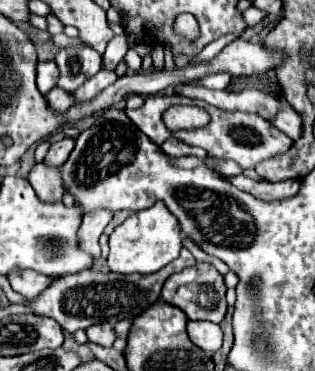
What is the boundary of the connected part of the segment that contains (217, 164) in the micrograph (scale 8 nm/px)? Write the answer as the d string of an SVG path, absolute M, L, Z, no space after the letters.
M212 158L212 162L214 162L214 170L216 170L218 174L222 174L224 178L232 178L232 176L236 176L236 174L240 174L240 172L242 172L242 168L240 168L234 160Z

